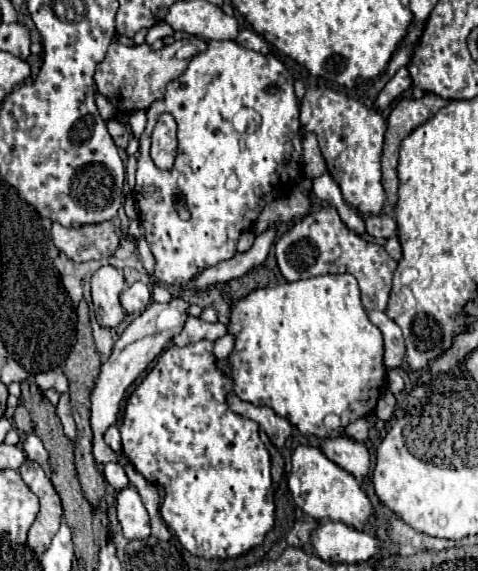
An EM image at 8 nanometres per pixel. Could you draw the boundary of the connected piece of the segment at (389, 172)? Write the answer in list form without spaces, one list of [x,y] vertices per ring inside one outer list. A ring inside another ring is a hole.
[[[425,93],[421,99],[401,99],[389,113],[385,145],[383,145],[383,155],[381,155],[381,167],[383,167],[383,187],[387,193],[387,201],[391,205],[397,203],[397,189],[399,189],[397,157],[399,157],[401,141],[415,127],[423,125],[427,119],[431,119],[431,115],[435,115],[445,105],[447,105],[447,101],[443,97]]]

